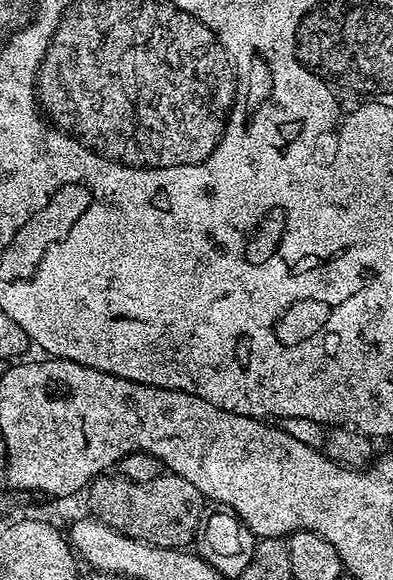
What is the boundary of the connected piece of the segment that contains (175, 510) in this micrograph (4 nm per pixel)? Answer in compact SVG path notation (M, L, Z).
M101 474L88 485L88 508L95 519L135 540L159 548L187 549L206 511L206 497L186 478L165 474L150 482L134 482L119 474Z

